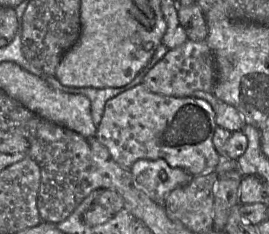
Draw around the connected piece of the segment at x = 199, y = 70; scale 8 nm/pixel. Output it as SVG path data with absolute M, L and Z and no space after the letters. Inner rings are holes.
M188 40L180 46L167 51L146 73L142 84L151 92L164 96L193 97L195 91L212 92L215 82L215 57L206 40L199 42Z

